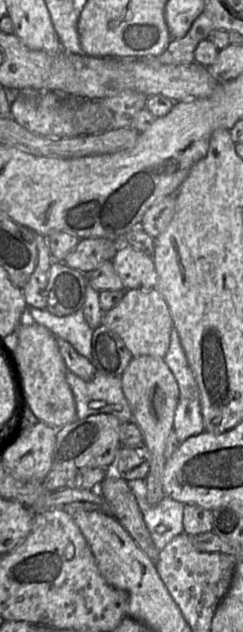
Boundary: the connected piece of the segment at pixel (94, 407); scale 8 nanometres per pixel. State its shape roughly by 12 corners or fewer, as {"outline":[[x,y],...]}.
{"outline":[[68,370],[77,419],[133,414],[121,376],[97,371],[83,380]]}

